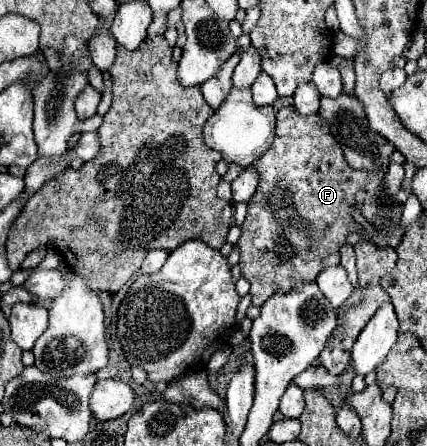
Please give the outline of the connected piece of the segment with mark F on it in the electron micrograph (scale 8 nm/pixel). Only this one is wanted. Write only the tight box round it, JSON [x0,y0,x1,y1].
[238,107,370,305]

